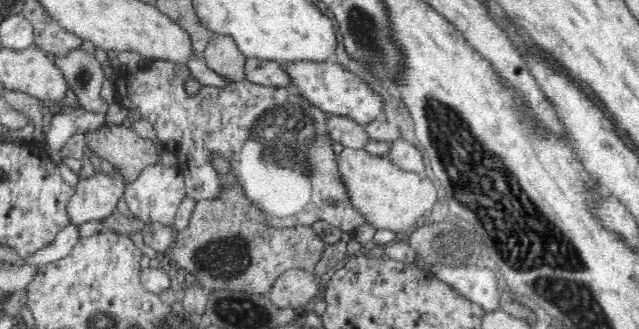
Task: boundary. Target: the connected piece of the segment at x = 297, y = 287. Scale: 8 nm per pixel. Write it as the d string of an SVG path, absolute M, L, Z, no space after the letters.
M293 268L284 271L271 291L268 298L280 308L293 308L300 310L309 301L317 300L320 287L315 281L313 272Z

